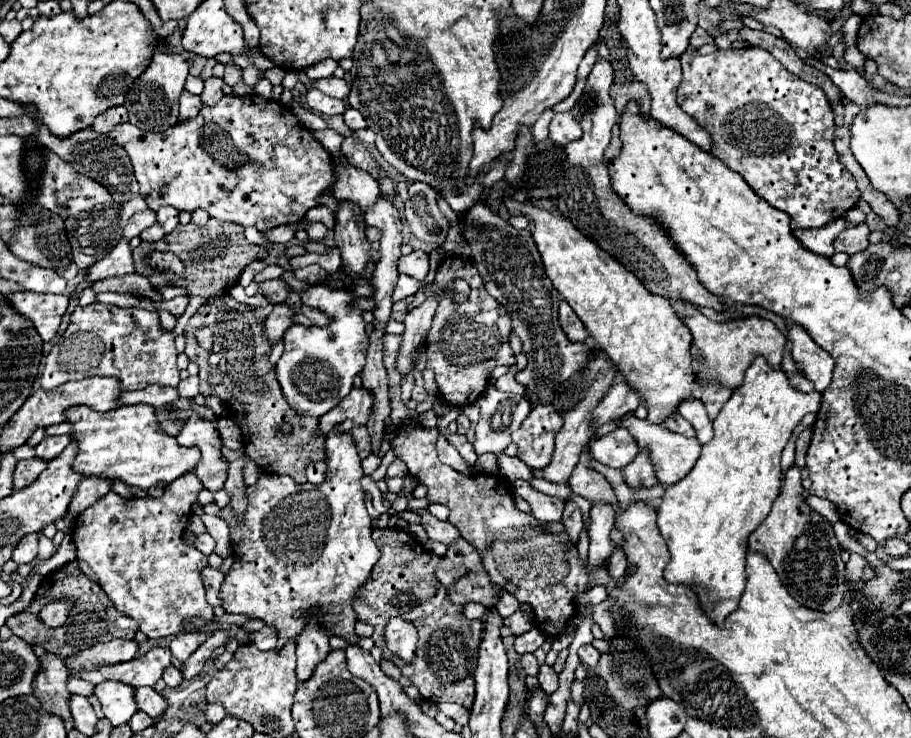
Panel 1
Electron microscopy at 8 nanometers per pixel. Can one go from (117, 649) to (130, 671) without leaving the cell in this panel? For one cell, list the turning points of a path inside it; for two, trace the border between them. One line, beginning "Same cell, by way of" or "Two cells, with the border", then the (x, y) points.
Two cells, with the border (67, 667), (70, 667), (71, 669), (77, 671), (84, 671), (95, 668), (96, 666), (112, 665), (120, 662), (127, 662), (133, 660), (136, 657)

